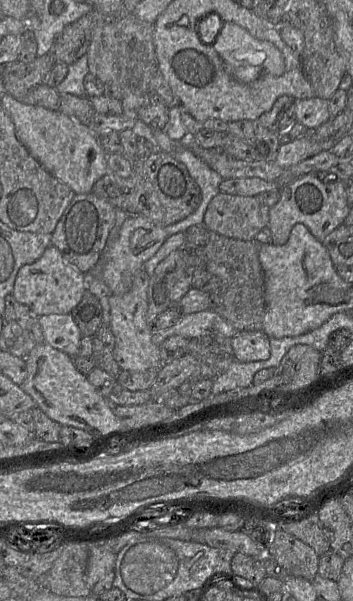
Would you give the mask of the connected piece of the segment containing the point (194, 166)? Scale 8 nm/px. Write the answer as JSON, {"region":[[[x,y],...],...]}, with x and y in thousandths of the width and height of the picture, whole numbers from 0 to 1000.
{"region":[[[510,245],[490,255],[496,265],[521,273],[569,314],[572,331],[561,346],[510,369],[462,378],[473,393],[521,386],[541,376],[578,373],[578,358],[595,334],[623,319],[620,308],[635,300],[578,268],[561,263],[544,250]]]}

